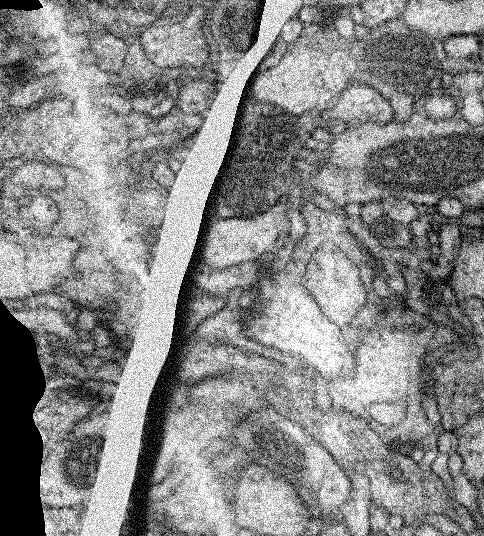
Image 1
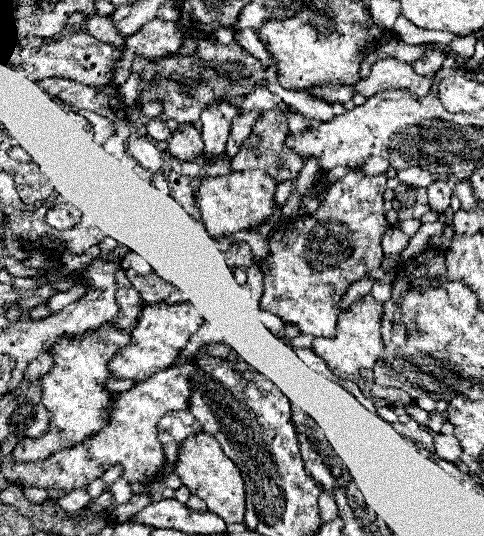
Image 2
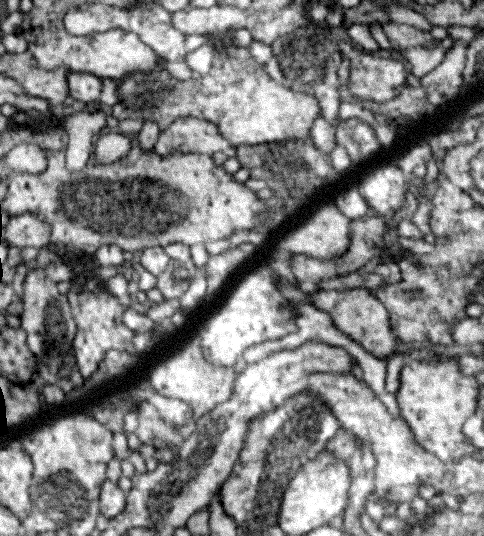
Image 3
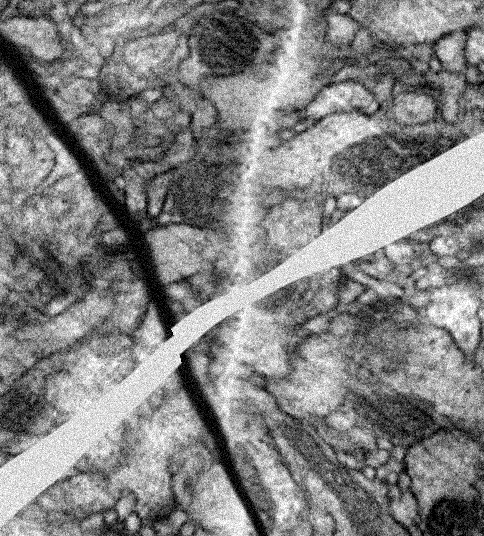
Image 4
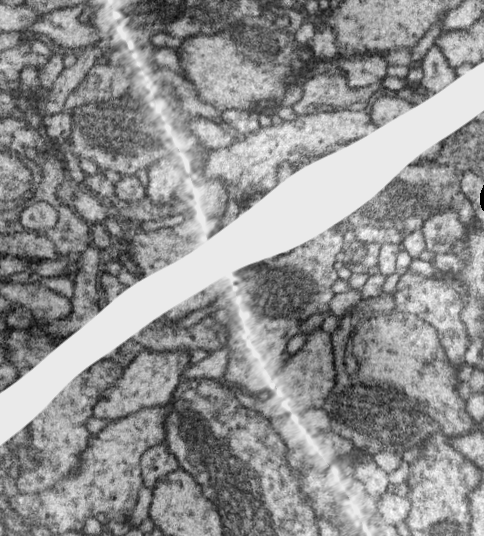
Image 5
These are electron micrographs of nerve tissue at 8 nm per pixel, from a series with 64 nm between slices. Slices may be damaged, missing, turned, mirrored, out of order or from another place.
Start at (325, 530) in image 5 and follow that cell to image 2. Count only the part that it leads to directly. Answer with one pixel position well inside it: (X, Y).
(325, 500)

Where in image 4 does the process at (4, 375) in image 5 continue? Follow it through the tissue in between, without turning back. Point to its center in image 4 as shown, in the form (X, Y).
(54, 363)

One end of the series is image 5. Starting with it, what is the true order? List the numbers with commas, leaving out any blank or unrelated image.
5, 2, 4, 3, 1

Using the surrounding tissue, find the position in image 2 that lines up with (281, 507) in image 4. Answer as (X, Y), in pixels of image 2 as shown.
(291, 498)

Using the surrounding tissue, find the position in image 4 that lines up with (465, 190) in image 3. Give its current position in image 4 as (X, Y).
(58, 180)

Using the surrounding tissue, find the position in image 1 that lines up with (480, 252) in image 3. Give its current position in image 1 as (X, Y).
(93, 295)

